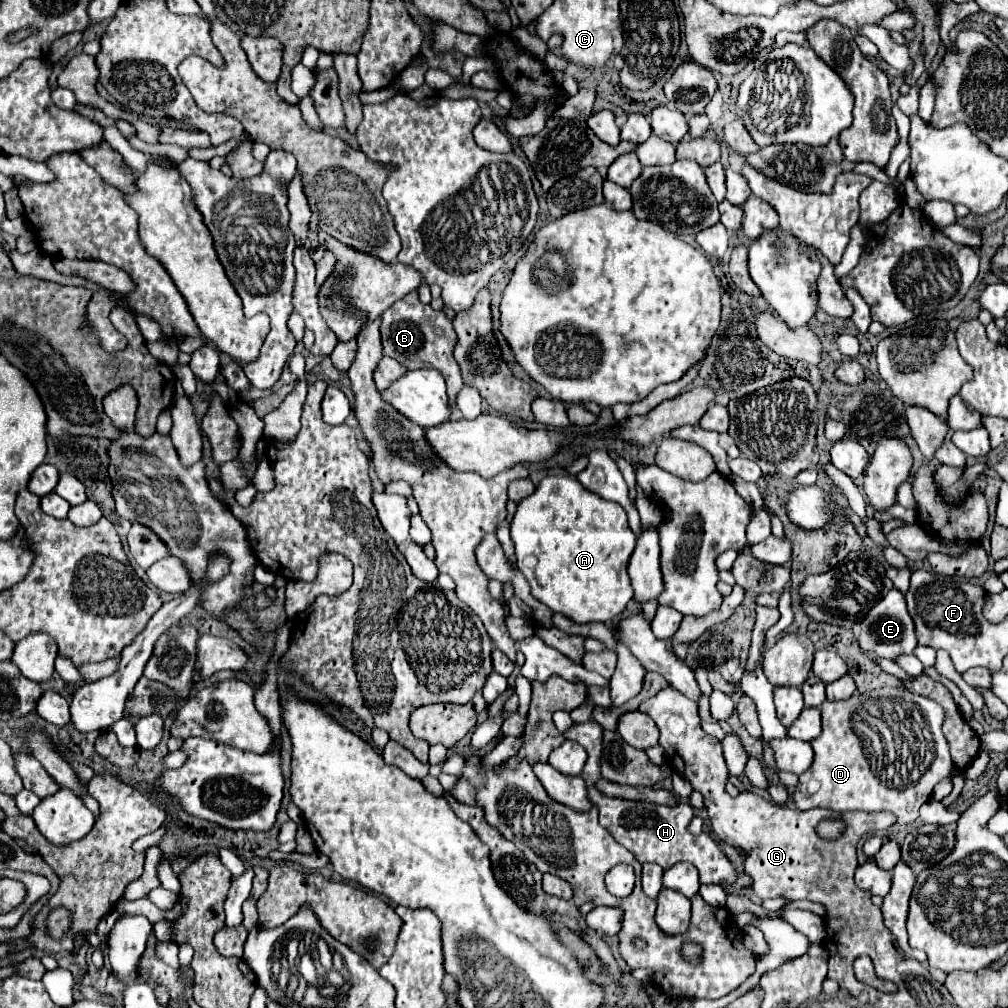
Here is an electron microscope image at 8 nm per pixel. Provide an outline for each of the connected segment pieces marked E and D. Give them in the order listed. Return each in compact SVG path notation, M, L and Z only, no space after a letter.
M898 589L888 591L888 595L866 613L866 617L862 621L862 633L856 641L858 641L858 647L864 653L874 653L882 659L896 661L898 655L912 655L912 651L918 645L916 631L914 631L914 621L908 615L904 595Z
M908 689L904 691L888 691L896 703L912 703L912 707L920 707L920 715L924 715L924 723L928 723L928 731L932 731L932 743L936 743L936 759L932 759L932 767L916 779L916 783L908 783L908 787L888 787L876 771L872 771L872 759L868 759L868 751L864 751L864 743L860 743L860 735L856 735L856 719L860 719L860 711L868 711L868 703L884 703L884 691L866 691L866 693L854 693L850 699L844 701L826 701L822 709L822 733L812 739L814 749L814 763L808 771L800 775L794 803L798 809L814 809L814 807L826 807L838 813L844 811L892 811L898 817L898 823L912 823L918 819L918 809L922 803L926 803L932 797L934 785L948 777L950 773L950 751L948 741L942 733L944 723L944 709L918 693L912 693Z

